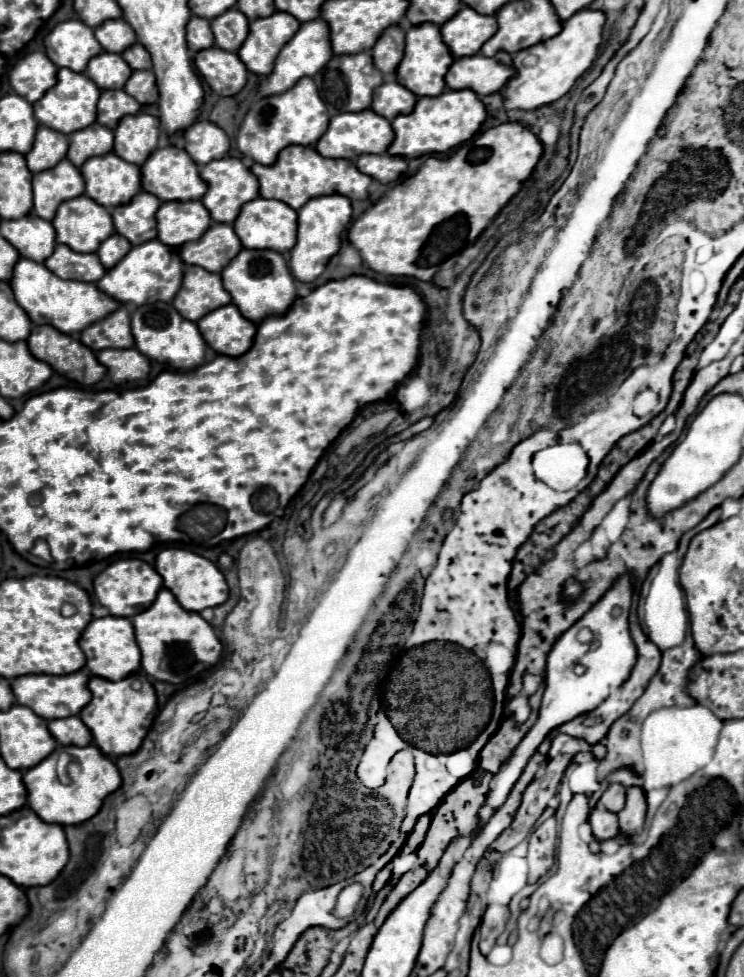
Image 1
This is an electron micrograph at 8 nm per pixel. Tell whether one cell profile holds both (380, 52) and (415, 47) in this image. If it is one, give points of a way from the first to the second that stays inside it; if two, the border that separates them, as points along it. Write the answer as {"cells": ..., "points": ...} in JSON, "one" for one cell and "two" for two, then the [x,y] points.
{"cells":"two","points":[[394,76],[397,73],[398,67],[400,66],[402,59],[404,58],[406,27]]}

